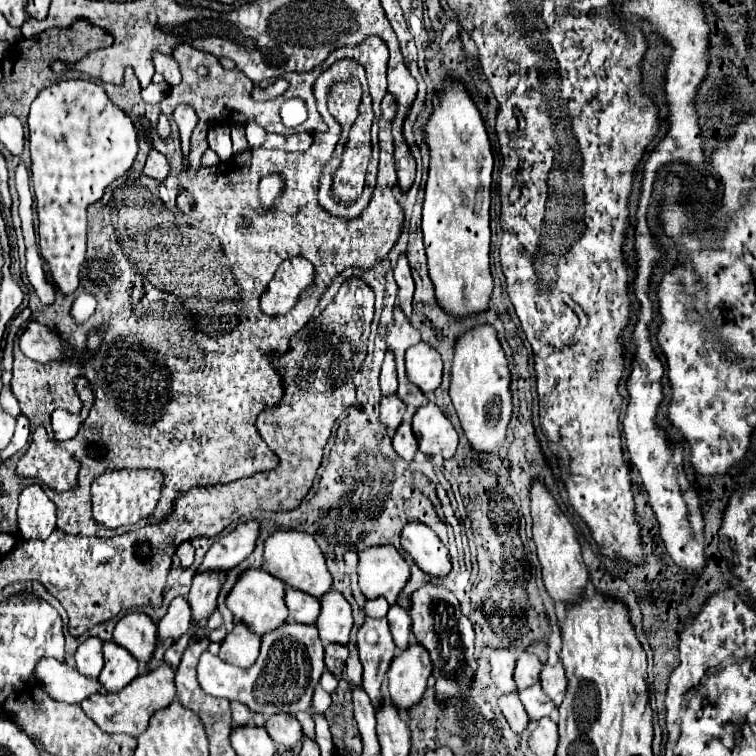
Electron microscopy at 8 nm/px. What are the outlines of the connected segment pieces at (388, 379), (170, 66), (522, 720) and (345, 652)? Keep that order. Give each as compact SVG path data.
M391 352L385 354L385 362L381 368L381 392L389 394L397 392L397 372L395 372L395 358Z
M155 52L153 64L155 64L155 70L163 74L163 78L165 78L167 84L179 84L179 82L181 82L179 66L177 66L177 62L175 62L171 56L161 54L161 52Z
M511 692L511 694L503 696L503 698L499 700L499 708L501 708L503 716L507 718L507 722L511 724L511 730L513 730L515 734L519 734L519 732L527 726L529 716L527 716L527 712L525 712L521 700L517 698L517 692Z
M329 644L325 648L325 664L329 668L329 672L333 672L335 676L341 678L341 672L345 668L345 660L349 656L349 648L343 644Z

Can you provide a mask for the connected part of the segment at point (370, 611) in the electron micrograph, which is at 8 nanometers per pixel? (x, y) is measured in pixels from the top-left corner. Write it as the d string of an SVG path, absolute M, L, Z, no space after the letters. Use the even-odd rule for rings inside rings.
M383 596L365 602L365 614L367 614L367 616L381 618L381 616L387 614L387 610L389 610L389 604L387 604L387 600L383 600Z

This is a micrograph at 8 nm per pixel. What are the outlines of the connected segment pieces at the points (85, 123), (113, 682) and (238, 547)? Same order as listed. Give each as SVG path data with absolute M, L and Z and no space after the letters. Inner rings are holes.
M61 80L45 88L31 104L29 112L29 146L33 160L33 190L37 199L39 218L38 245L40 254L48 263L50 279L61 294L73 294L79 286L79 268L85 260L85 210L103 196L103 190L125 170L131 168L137 156L135 122L119 110L105 90L91 80Z
M105 640L103 642L103 656L105 656L105 666L99 674L99 680L101 680L105 692L119 692L137 676L139 660L135 660L119 644Z
M249 520L237 526L235 532L221 536L205 554L197 572L223 572L225 568L233 568L243 562L255 548L255 540L259 534L259 522Z

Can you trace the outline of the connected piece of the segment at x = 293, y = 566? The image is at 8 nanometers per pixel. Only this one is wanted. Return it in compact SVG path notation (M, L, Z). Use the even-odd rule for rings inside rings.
M277 530L265 540L265 570L279 580L283 580L287 586L299 588L311 596L321 596L331 586L331 574L325 566L325 556L321 548L315 544L315 540L299 530Z

